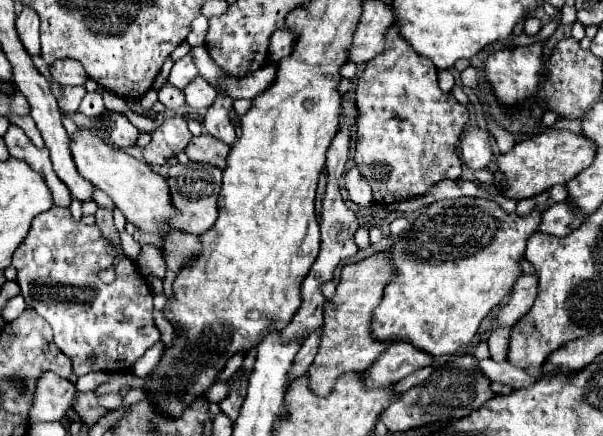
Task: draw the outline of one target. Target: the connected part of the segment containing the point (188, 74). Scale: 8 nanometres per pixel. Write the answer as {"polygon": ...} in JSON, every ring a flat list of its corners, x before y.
{"polygon":[[188,53,186,57,182,57,180,61,174,63,168,81,170,81,174,87,184,89,194,77,198,77,198,67,194,67,194,59,190,59,190,53]]}

